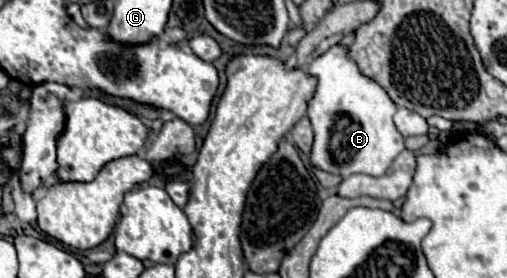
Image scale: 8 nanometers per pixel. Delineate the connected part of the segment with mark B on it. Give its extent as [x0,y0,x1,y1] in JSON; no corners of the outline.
[307,45,405,177]

